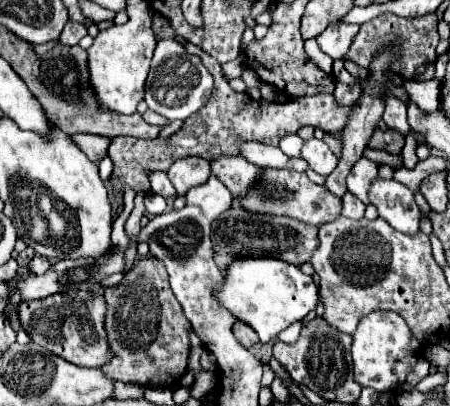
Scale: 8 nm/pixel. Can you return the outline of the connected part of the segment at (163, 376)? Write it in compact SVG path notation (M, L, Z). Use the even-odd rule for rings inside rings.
M154 257L136 261L122 283L108 287L104 297L108 305L106 331L116 355L112 363L102 367L102 371L116 381L138 383L144 387L170 387L162 383L176 383L188 367L190 323L186 323L186 317L170 291L164 263Z

